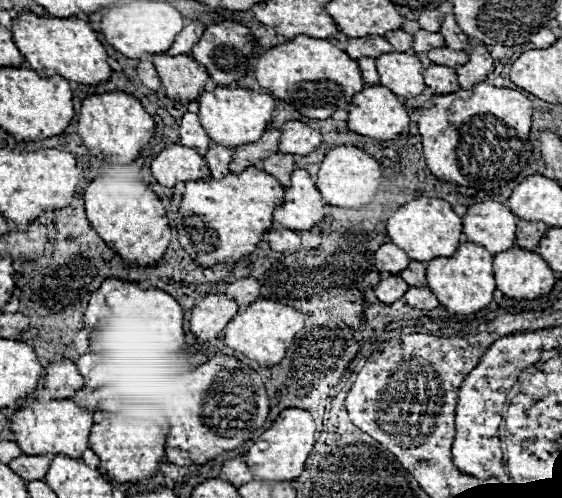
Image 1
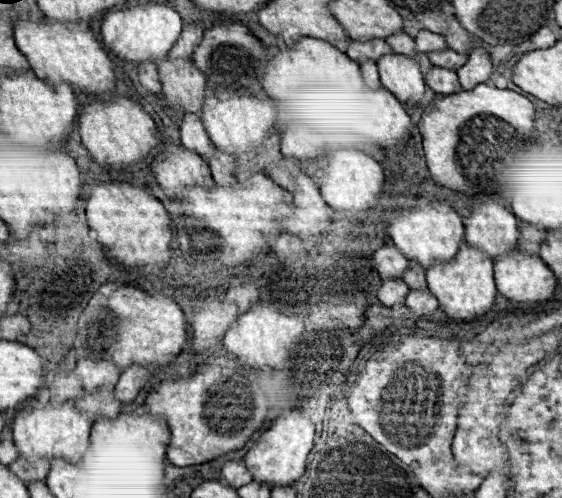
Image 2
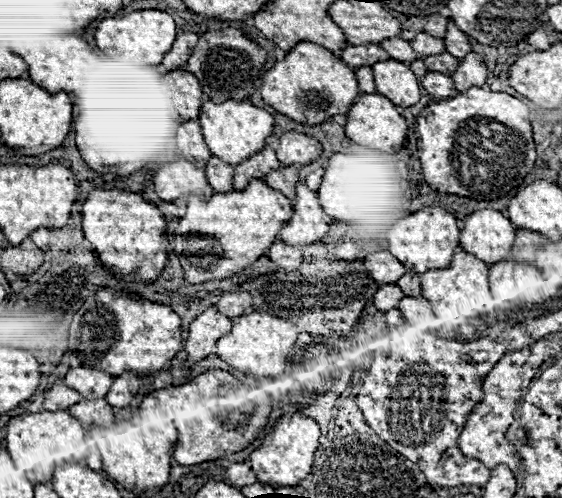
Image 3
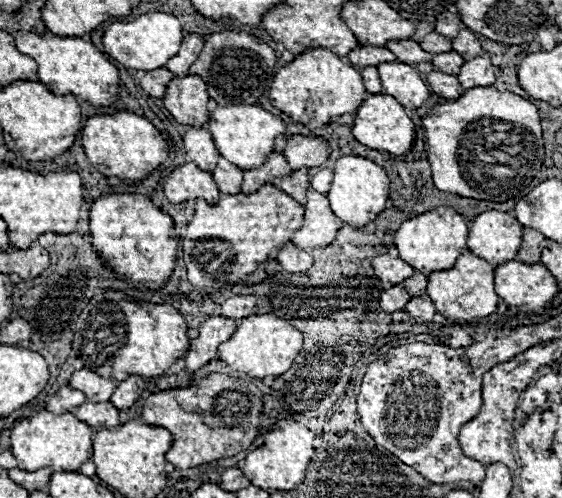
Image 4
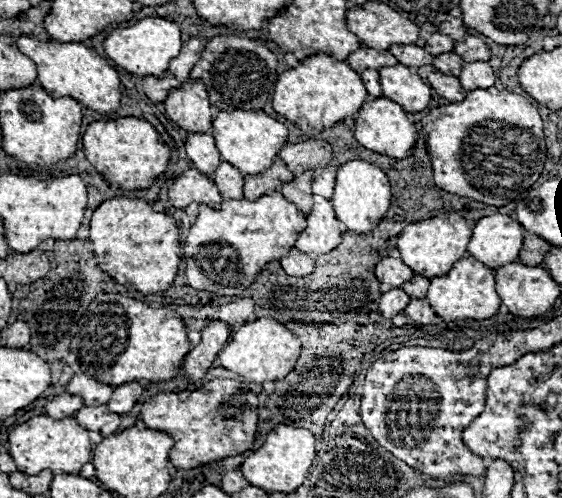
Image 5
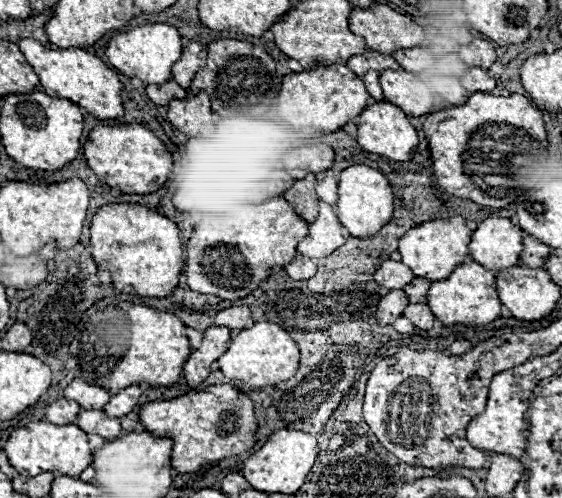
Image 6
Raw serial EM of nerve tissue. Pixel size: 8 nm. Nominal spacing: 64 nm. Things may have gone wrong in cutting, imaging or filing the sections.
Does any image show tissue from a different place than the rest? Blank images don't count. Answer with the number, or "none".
none

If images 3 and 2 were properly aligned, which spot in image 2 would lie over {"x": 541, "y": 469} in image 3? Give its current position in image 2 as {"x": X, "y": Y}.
{"x": 535, "y": 471}

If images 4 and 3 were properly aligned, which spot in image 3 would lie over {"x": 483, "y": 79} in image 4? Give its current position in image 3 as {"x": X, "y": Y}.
{"x": 477, "y": 81}

